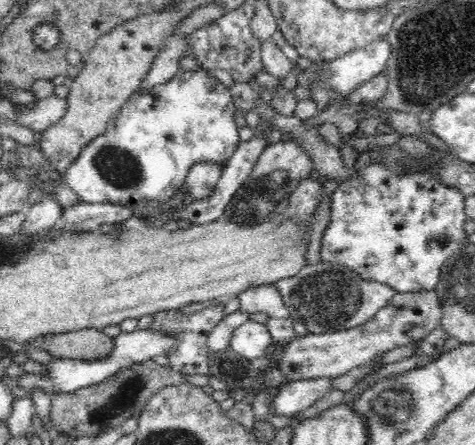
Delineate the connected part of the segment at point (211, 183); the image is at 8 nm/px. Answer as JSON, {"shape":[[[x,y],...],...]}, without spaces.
{"shape":[[[194,163],[180,190],[187,190],[186,197],[191,196],[195,200],[212,195],[214,188],[218,185],[224,166],[225,163],[222,163],[222,165],[217,163]]]}

